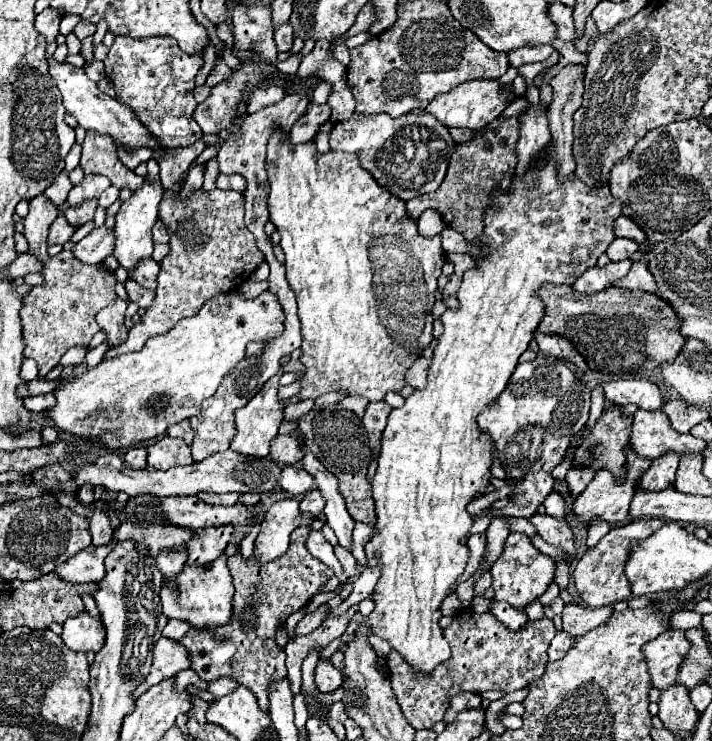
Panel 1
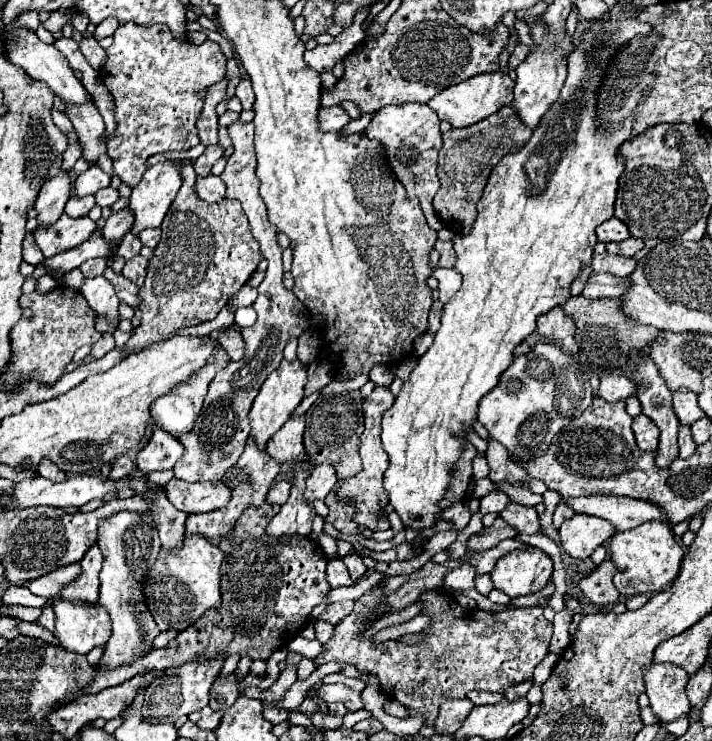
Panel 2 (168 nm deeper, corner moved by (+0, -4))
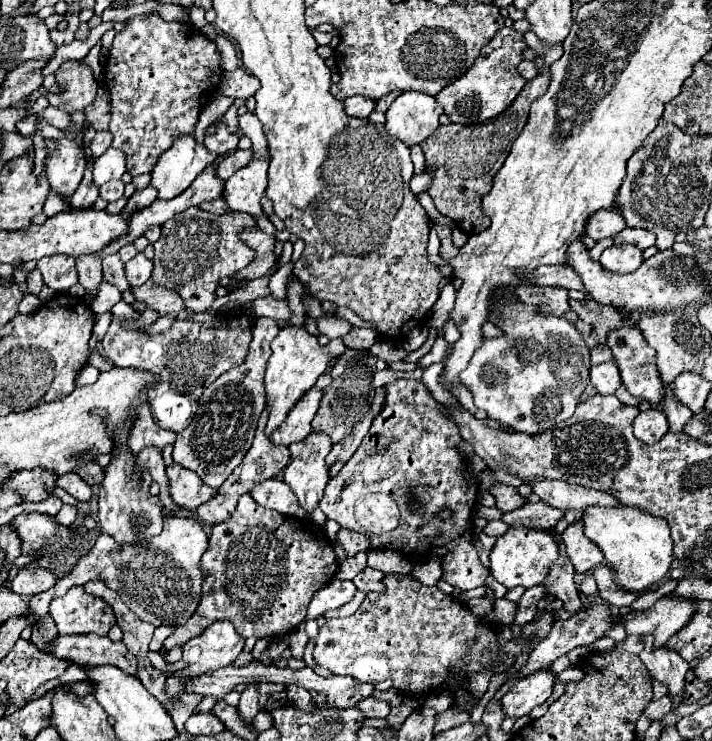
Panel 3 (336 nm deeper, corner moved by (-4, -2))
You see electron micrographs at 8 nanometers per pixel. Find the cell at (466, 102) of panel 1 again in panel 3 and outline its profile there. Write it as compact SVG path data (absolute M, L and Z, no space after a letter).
M504 27L502 31L498 31L492 37L492 41L488 41L482 47L480 57L474 61L474 65L460 79L446 85L436 95L436 101L444 107L446 117L452 123L476 125L476 123L484 123L484 121L500 115L504 109L508 109L526 85L526 79L516 71L518 63L524 59L522 57L524 49L526 49L526 43L524 43L522 33L514 31L512 27Z

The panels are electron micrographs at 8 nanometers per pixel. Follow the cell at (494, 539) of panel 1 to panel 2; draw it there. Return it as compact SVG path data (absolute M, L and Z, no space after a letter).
M480 573L480 575L476 577L476 591L482 593L482 595L488 595L492 589L494 589L494 585L492 585L490 575L488 575L488 573Z

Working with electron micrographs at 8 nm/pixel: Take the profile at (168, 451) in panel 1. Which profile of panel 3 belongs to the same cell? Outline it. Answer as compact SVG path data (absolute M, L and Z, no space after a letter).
M142 403L136 409L136 417L134 417L134 425L128 433L128 447L132 449L132 453L140 453L144 447L158 447L162 449L168 443L176 441L176 433L174 431L166 431L160 429L154 419L152 413L148 409L148 403Z

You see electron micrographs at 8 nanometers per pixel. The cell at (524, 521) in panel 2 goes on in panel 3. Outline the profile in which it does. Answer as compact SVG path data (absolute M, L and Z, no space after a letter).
M498 483L498 485L492 485L492 487L488 487L486 489L490 495L494 495L494 499L496 499L496 507L500 509L500 511L514 511L514 509L518 509L518 507L522 507L524 505L524 499L518 495L518 491L514 489L514 487L510 487L510 485L502 485L502 483Z

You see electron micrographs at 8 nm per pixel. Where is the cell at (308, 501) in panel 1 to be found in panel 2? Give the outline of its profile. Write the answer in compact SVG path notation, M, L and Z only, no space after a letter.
M328 463L324 465L318 465L310 471L308 479L306 479L306 491L304 491L304 497L312 503L316 499L324 499L330 489L336 485L336 473L334 473L334 467L330 467Z

